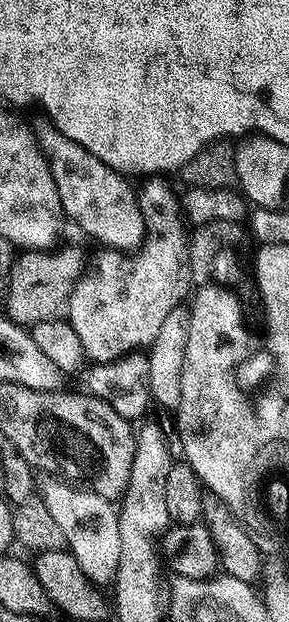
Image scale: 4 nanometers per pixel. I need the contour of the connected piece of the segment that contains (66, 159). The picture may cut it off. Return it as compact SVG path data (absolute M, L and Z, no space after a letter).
M45 128L37 130L38 143L46 150L65 216L69 220L71 217L88 236L100 241L101 246L123 251L137 249L146 237L146 228L135 186L130 186L123 174L92 155L92 151L80 147L80 143L65 137L59 129Z

